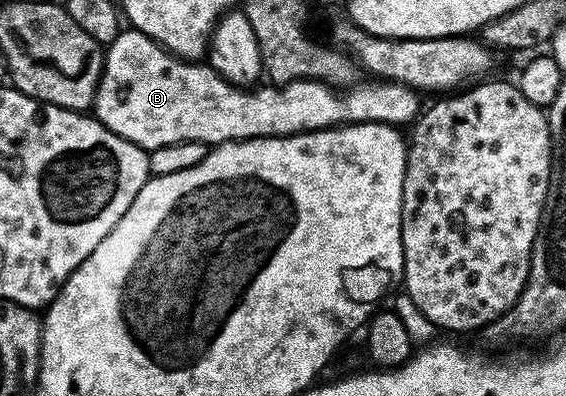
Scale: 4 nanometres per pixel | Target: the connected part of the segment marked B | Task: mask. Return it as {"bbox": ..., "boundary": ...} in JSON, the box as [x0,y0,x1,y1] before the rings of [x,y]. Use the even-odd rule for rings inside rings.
{"bbox":[93,29,421,152],"boundary":[[[134,29],[120,30],[119,36],[113,40],[106,48],[103,57],[103,76],[99,79],[99,88],[95,94],[95,101],[93,104],[94,118],[99,122],[104,123],[106,127],[113,133],[117,133],[125,141],[135,143],[142,147],[144,151],[151,152],[161,145],[173,145],[181,141],[201,141],[208,145],[218,145],[226,143],[233,139],[282,139],[285,135],[301,135],[304,131],[325,131],[329,127],[338,127],[340,125],[350,125],[352,123],[389,123],[392,125],[407,125],[414,124],[415,120],[421,114],[421,106],[419,107],[420,92],[413,87],[409,87],[403,83],[392,81],[371,81],[373,83],[356,82],[350,89],[336,90],[336,88],[326,84],[320,83],[317,79],[298,79],[292,83],[275,86],[264,85],[256,86],[254,89],[244,89],[241,87],[232,87],[227,80],[220,77],[210,65],[204,65],[199,61],[188,61],[181,59],[177,55],[172,55],[171,52],[165,50],[159,43],[154,43],[145,33]]]}

